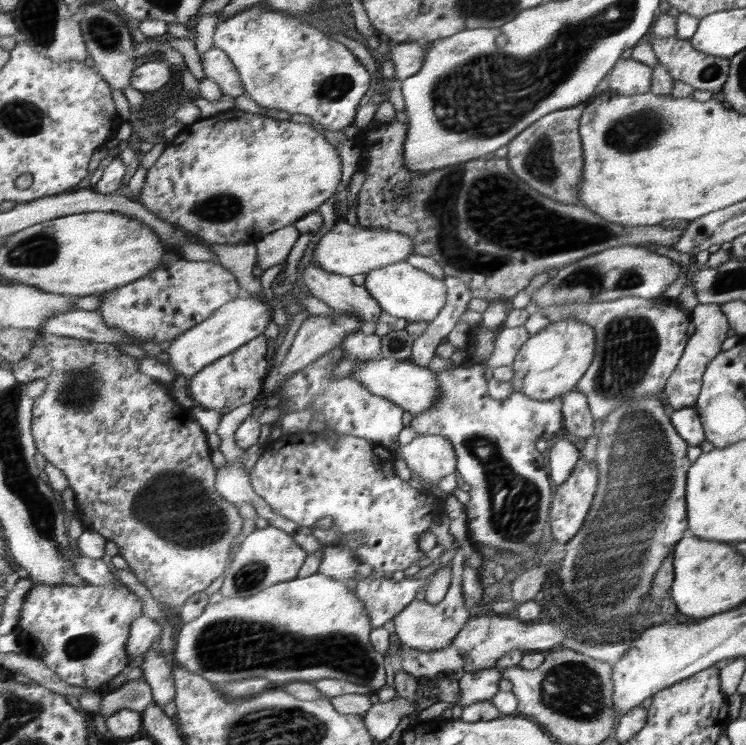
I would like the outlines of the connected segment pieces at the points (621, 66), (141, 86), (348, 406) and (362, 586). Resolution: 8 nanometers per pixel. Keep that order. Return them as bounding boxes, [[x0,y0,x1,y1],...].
[[610,59,653,94],[130,61,174,92],[278,344,404,447],[356,575,430,629]]

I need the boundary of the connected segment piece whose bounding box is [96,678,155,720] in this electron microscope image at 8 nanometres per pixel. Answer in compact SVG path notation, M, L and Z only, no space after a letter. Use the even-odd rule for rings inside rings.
M143 678L125 682L115 690L102 688L96 690L96 693L100 693L102 697L99 712L104 716L104 720L124 709L141 713L155 702L151 687Z

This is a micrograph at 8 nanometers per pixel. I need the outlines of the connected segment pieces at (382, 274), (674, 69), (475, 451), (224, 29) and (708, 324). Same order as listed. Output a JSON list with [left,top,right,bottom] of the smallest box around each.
[[364,260,447,322],[649,36,730,96],[410,363,562,556],[213,5,372,132],[664,304,730,411]]

